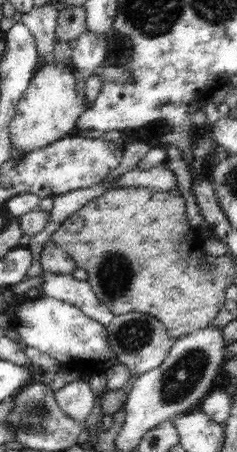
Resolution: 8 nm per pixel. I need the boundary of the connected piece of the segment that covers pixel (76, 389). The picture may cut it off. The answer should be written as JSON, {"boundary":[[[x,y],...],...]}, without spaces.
{"boundary":[[[81,379],[71,381],[58,389],[54,396],[57,398],[59,407],[82,427],[82,423],[91,413],[95,403],[95,393],[89,382]]]}

